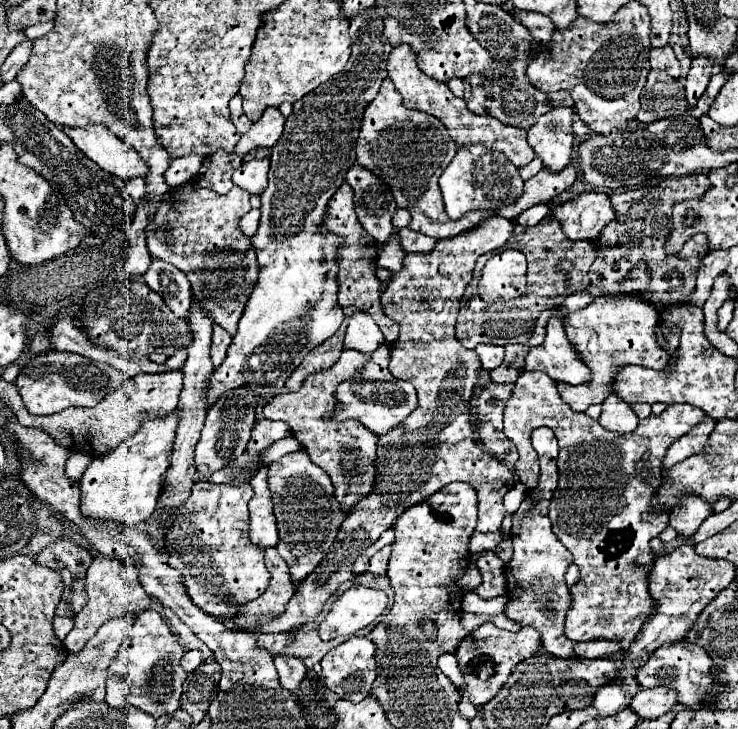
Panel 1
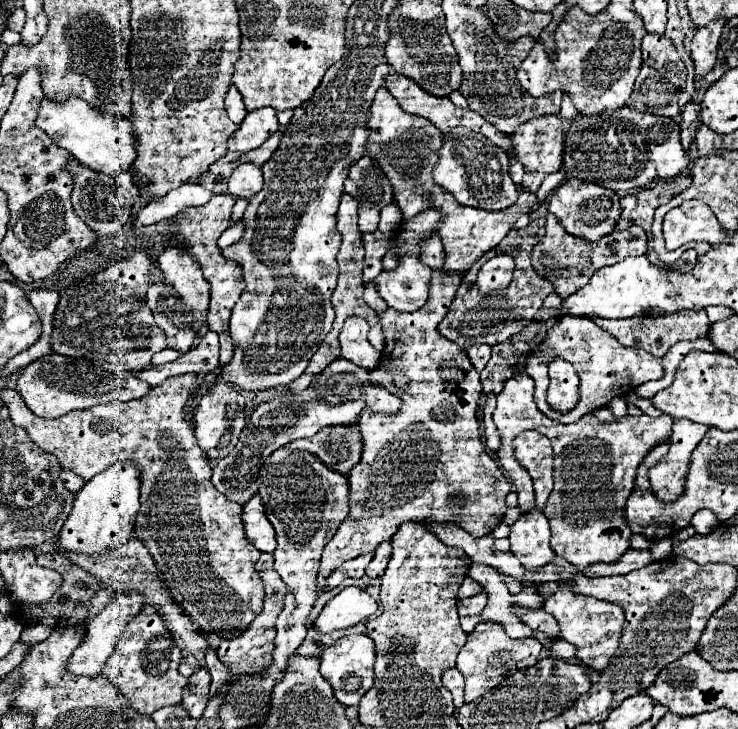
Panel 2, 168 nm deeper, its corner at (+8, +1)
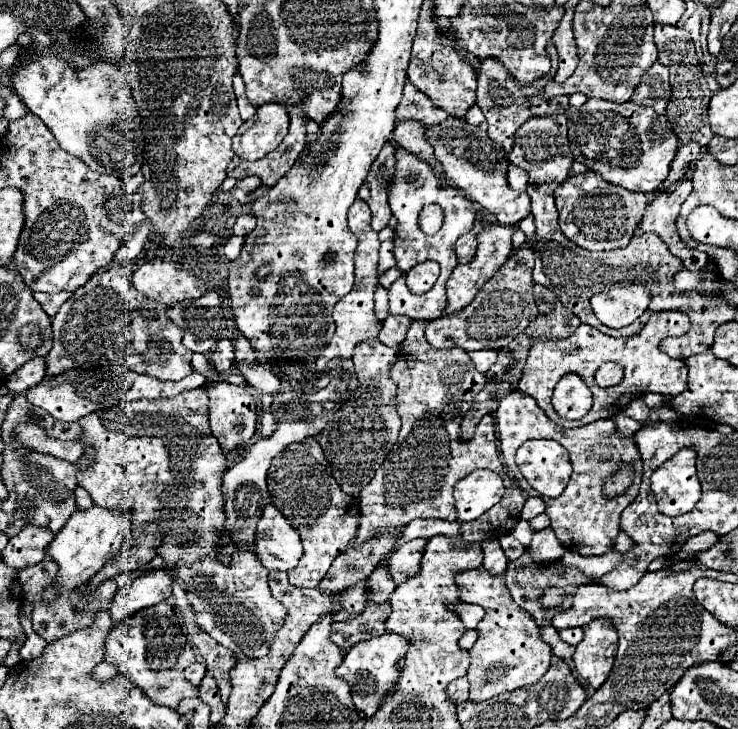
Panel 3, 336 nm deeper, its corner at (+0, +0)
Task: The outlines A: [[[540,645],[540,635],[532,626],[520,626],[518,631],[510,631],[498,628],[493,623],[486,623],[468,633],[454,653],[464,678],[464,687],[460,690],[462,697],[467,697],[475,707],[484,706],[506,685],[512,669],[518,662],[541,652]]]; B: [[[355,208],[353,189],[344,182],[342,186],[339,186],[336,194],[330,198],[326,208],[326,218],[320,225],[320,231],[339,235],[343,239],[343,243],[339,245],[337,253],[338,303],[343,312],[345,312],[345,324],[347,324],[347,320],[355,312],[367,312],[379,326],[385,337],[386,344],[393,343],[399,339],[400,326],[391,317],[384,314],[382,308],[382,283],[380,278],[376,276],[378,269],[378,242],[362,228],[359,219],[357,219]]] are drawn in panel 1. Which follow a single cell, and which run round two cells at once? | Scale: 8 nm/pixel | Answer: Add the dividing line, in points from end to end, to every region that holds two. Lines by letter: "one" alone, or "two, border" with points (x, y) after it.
A: one
B: one

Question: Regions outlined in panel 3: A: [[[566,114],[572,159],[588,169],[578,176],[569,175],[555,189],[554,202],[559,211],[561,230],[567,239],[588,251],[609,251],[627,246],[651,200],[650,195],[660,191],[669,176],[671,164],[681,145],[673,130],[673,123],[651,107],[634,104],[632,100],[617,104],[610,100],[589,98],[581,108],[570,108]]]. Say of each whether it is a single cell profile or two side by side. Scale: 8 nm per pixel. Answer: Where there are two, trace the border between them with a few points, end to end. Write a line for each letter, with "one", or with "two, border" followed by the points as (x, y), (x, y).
A: two, border (587, 169), (598, 173), (613, 185), (650, 194)

